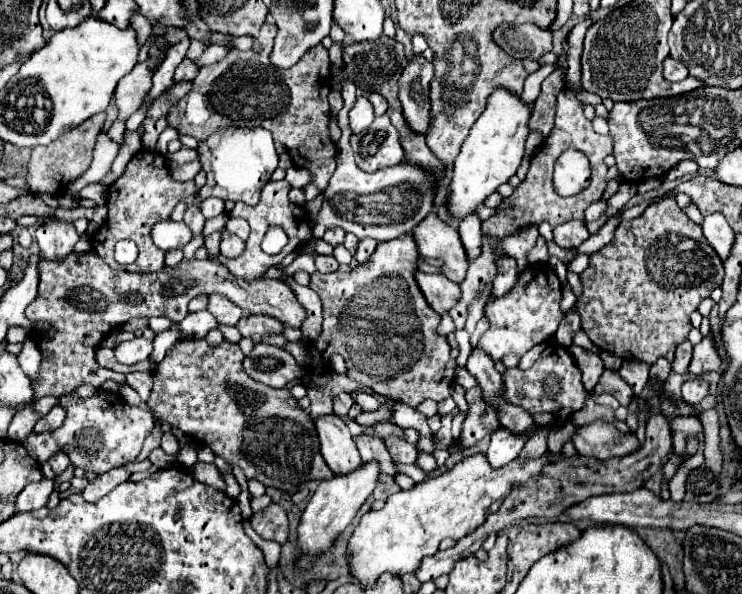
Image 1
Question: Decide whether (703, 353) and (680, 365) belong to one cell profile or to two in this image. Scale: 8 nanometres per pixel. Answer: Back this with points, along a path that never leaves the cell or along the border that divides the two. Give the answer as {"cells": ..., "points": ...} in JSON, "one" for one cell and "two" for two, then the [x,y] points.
{"cells":"two","points":[[688,373],[689,365],[691,364],[693,358],[694,346]]}

